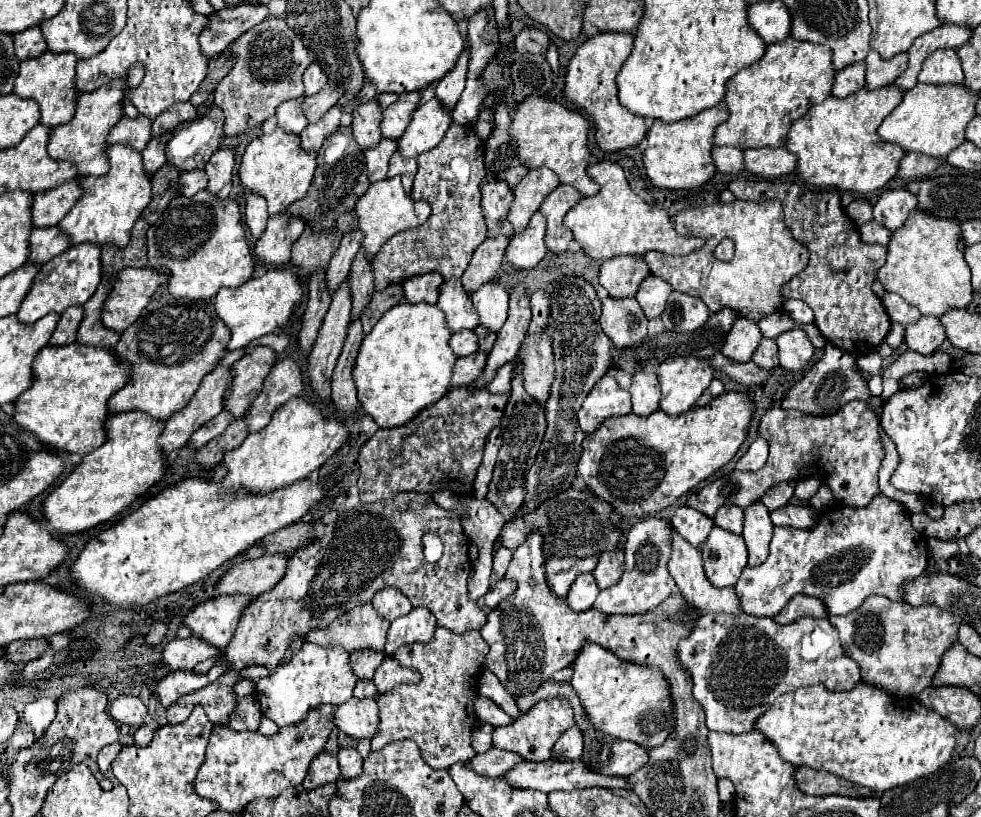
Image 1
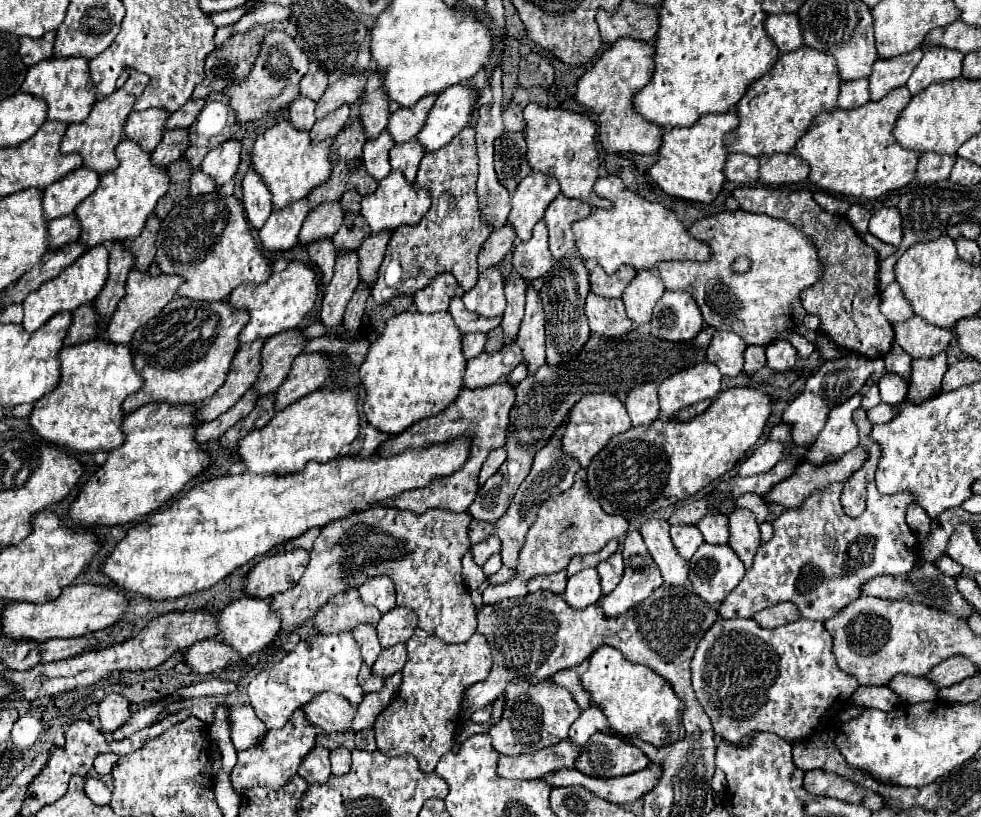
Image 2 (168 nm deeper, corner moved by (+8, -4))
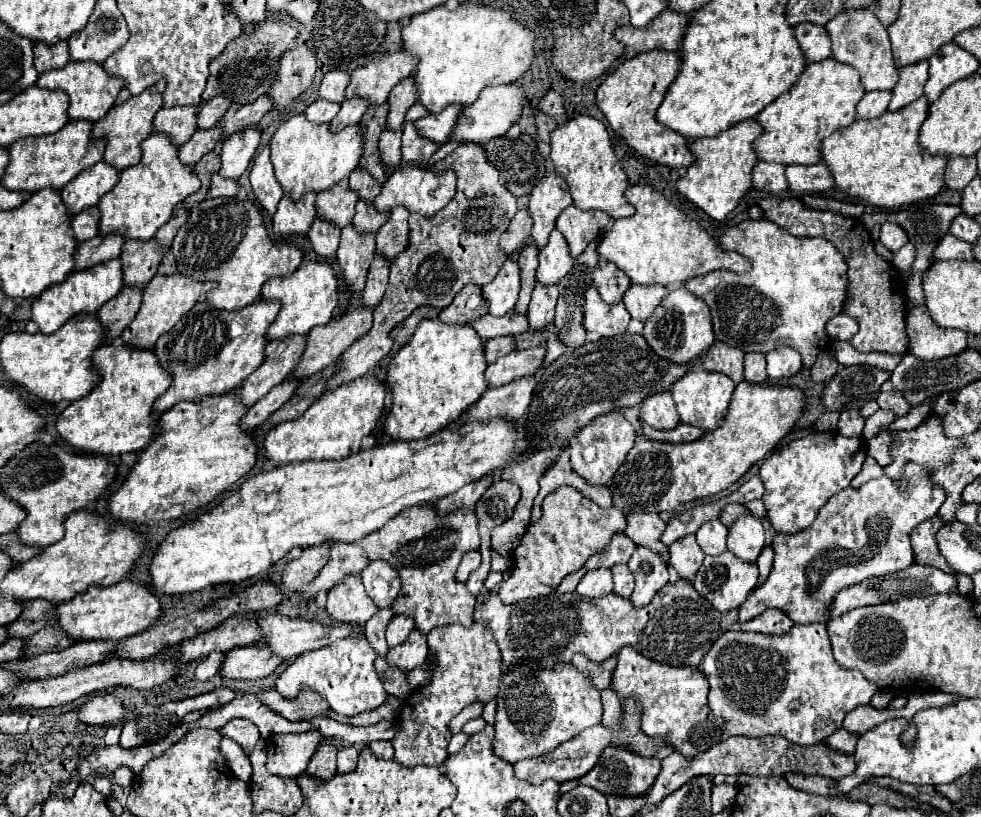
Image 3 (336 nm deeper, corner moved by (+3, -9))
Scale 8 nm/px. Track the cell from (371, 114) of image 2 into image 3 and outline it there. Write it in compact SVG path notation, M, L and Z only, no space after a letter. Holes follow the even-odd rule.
M414 77L402 79L390 93L388 105L390 105L390 115L388 115L388 129L400 129L406 117L406 111L418 103L418 93L414 91Z

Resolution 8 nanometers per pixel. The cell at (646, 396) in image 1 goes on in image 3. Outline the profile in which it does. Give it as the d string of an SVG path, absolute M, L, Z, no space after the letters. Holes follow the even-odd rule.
M670 391L654 393L648 399L644 399L642 407L640 407L640 419L646 425L650 425L654 429L662 429L662 431L678 427L680 415L676 411L672 393Z

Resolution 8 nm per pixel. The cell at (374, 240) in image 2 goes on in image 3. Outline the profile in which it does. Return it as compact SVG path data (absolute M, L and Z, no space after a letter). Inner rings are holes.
M394 207L390 211L390 219L378 229L378 239L376 239L376 253L388 257L390 261L394 255L398 255L406 243L408 243L408 211L406 207Z

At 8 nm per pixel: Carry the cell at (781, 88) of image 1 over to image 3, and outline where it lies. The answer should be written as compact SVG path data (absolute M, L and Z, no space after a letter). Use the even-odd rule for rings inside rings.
M824 59L820 63L808 63L798 83L782 93L766 111L758 113L756 121L764 127L764 133L754 141L760 161L772 161L782 165L816 165L822 161L820 145L822 141L856 121L856 105L866 89L860 83L858 71L854 67L838 63L834 59Z

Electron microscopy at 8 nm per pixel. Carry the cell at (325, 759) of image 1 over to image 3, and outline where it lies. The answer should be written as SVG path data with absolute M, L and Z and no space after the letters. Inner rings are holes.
M320 743L318 751L312 755L308 773L316 779L330 779L336 773L336 753L338 749L330 743Z

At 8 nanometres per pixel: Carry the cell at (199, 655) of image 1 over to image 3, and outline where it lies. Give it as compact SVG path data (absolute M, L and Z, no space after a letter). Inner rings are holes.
M248 645L226 653L220 675L228 679L264 679L282 663L268 647Z

